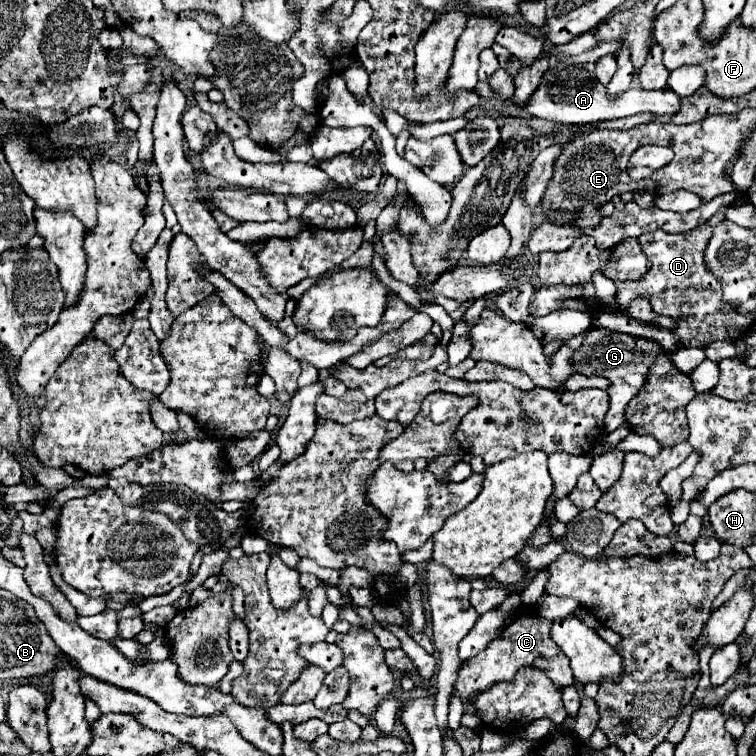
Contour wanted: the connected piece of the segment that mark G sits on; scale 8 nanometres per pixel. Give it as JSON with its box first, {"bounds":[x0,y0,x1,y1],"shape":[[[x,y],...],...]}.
{"bounds":[573,327,663,433],"shape":[[[591,327],[589,335],[581,343],[581,347],[573,353],[573,367],[577,367],[577,373],[601,375],[601,377],[609,379],[609,391],[607,393],[611,397],[611,407],[609,407],[607,417],[605,417],[605,429],[609,433],[625,423],[623,411],[625,411],[627,403],[635,397],[635,393],[641,389],[641,385],[645,383],[647,371],[651,367],[651,359],[657,357],[659,353],[663,353],[663,349],[649,339],[631,337],[631,335],[615,333],[615,331],[601,329],[601,327]]]}

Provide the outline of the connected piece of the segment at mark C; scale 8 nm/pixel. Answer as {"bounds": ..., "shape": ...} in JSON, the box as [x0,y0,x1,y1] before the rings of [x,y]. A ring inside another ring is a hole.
{"bounds":[455,605,573,701],"shape":[[[521,605],[515,613],[513,623],[479,655],[475,655],[473,659],[469,659],[469,663],[463,663],[459,669],[459,679],[455,683],[459,697],[463,701],[469,701],[475,693],[499,683],[499,681],[511,681],[517,673],[517,669],[521,669],[523,665],[533,665],[543,669],[549,679],[559,687],[567,687],[573,685],[573,673],[569,667],[569,659],[565,657],[565,653],[555,645],[555,641],[551,639],[549,631],[551,631],[551,623],[547,619],[537,617],[535,611],[529,611],[529,607]]]}

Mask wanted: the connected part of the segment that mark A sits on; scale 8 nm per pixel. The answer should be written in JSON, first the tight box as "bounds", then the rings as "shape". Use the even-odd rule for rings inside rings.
{"bounds":[523,45,679,125],"shape":[[[599,45],[597,49],[591,49],[583,55],[577,57],[563,57],[555,61],[555,67],[547,69],[541,87],[533,91],[529,97],[529,103],[525,103],[523,111],[527,111],[533,117],[539,119],[549,119],[561,125],[569,123],[597,123],[605,119],[619,119],[619,117],[629,117],[635,113],[655,113],[655,115],[675,115],[679,111],[679,95],[673,91],[645,91],[641,87],[629,89],[627,93],[621,95],[607,95],[605,87],[597,83],[595,79],[595,61],[603,55],[603,47]]]}

